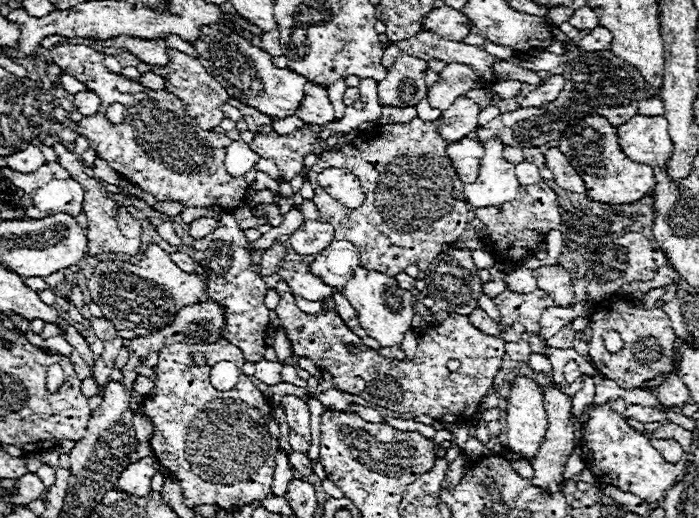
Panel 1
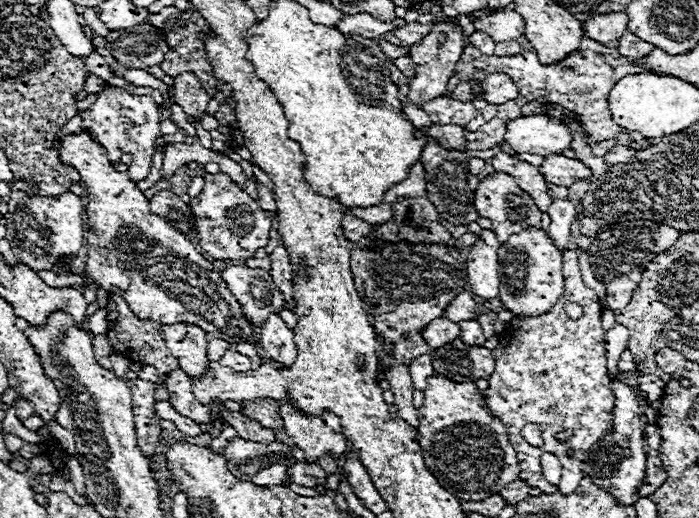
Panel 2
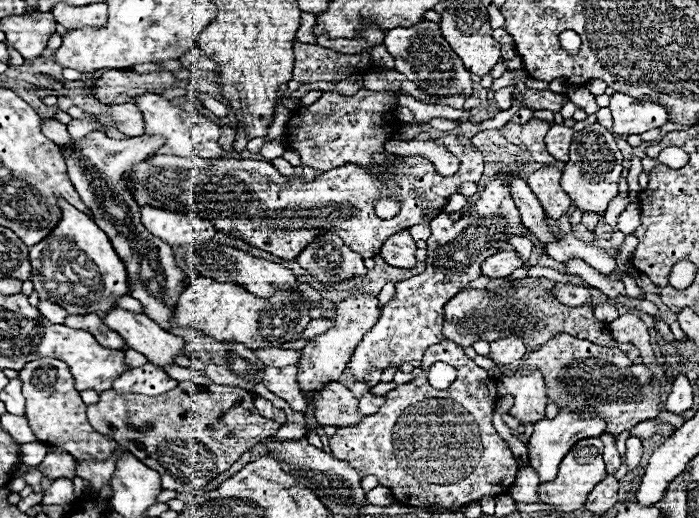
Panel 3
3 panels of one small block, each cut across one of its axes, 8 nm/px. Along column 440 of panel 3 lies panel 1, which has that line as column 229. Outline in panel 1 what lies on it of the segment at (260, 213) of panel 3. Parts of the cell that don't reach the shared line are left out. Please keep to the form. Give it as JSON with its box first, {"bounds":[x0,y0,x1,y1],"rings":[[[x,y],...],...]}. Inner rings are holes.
{"bounds":[50,44,256,208],"rings":[[[62,44],[50,48],[52,60],[64,74],[78,78],[88,90],[98,94],[102,110],[94,116],[84,116],[76,124],[76,132],[88,138],[92,150],[96,150],[110,168],[122,174],[132,184],[154,194],[160,202],[180,202],[184,206],[200,208],[240,208],[248,186],[252,186],[256,170],[244,176],[232,178],[224,170],[226,148],[232,142],[222,132],[204,132],[194,118],[190,118],[182,102],[168,90],[150,90],[140,82],[128,80],[122,74],[106,70],[102,60],[106,54],[84,44]],[[120,102],[126,108],[122,124],[112,126],[106,120],[106,108]]]}

